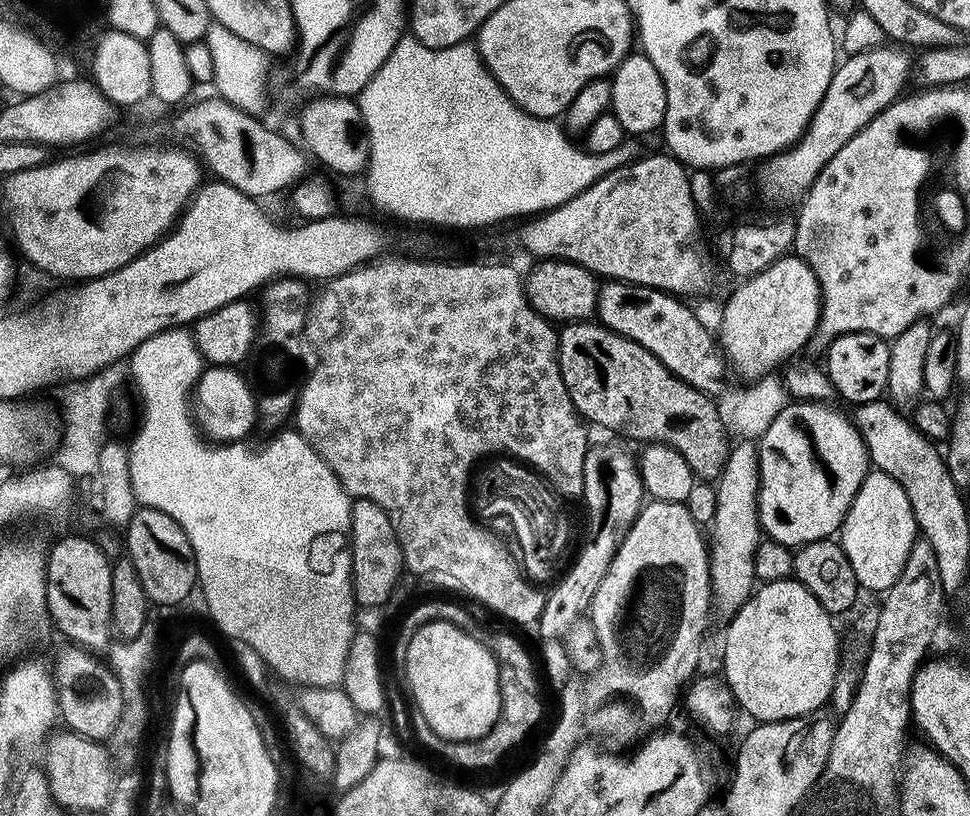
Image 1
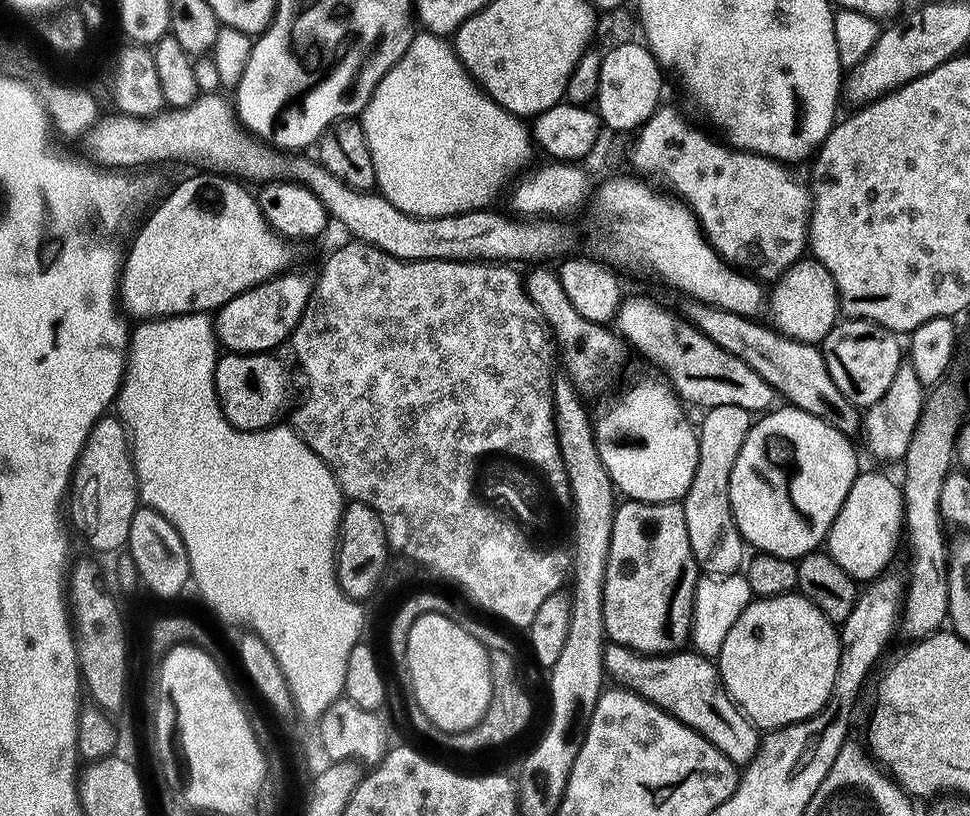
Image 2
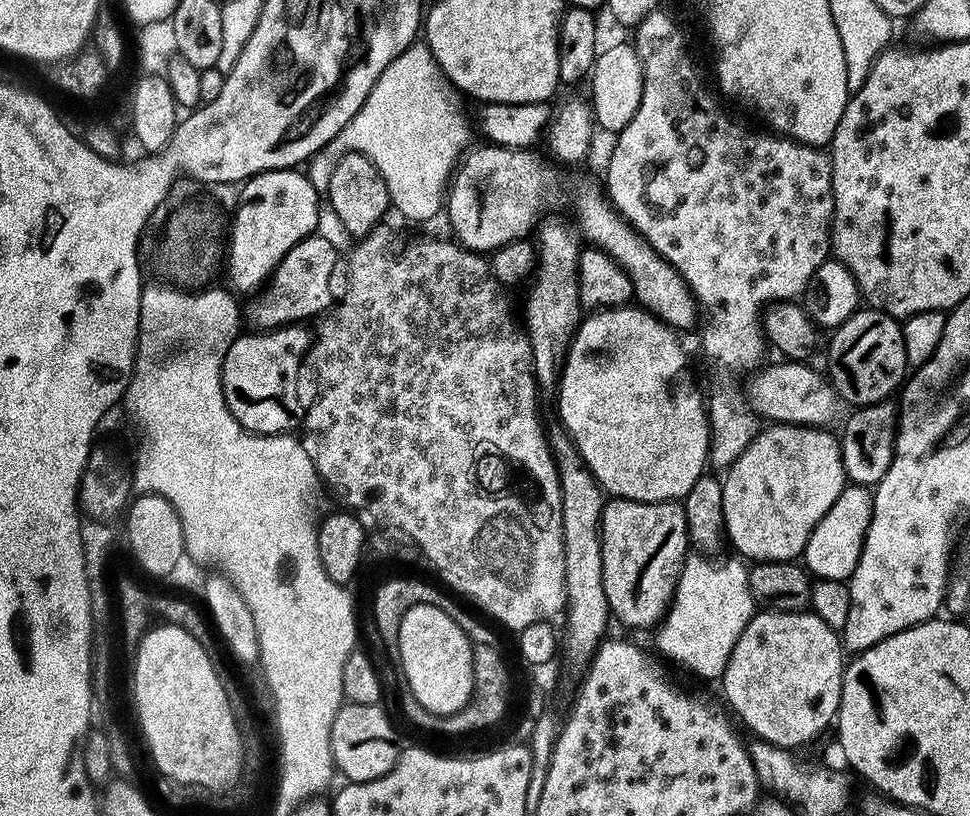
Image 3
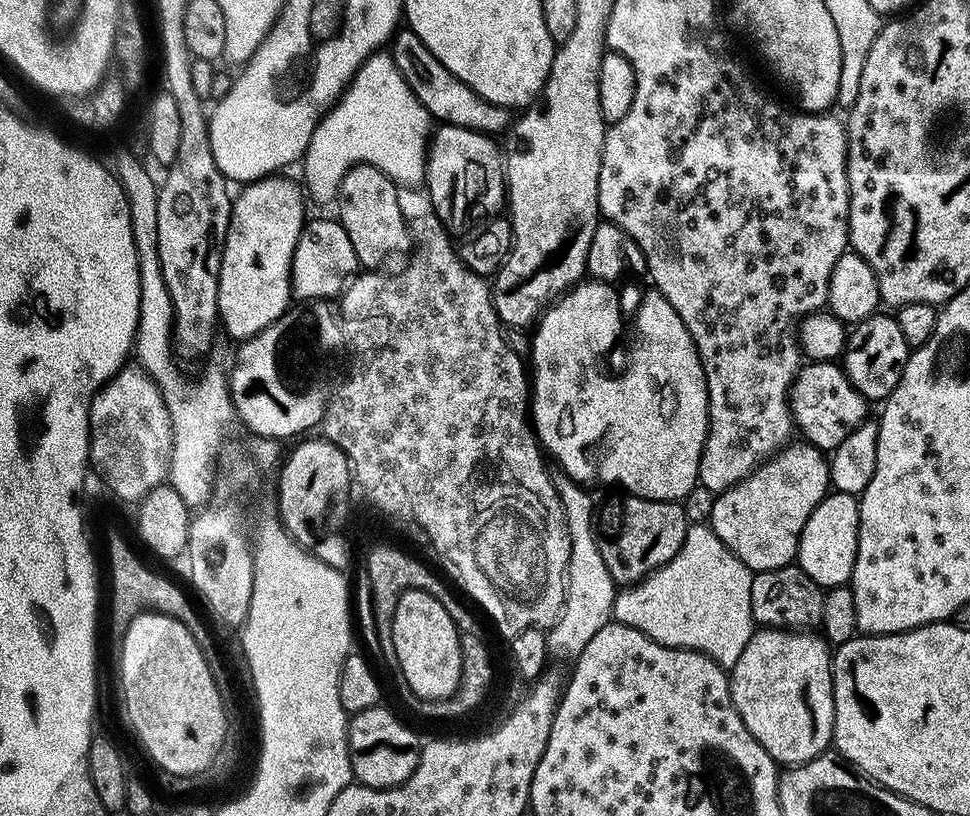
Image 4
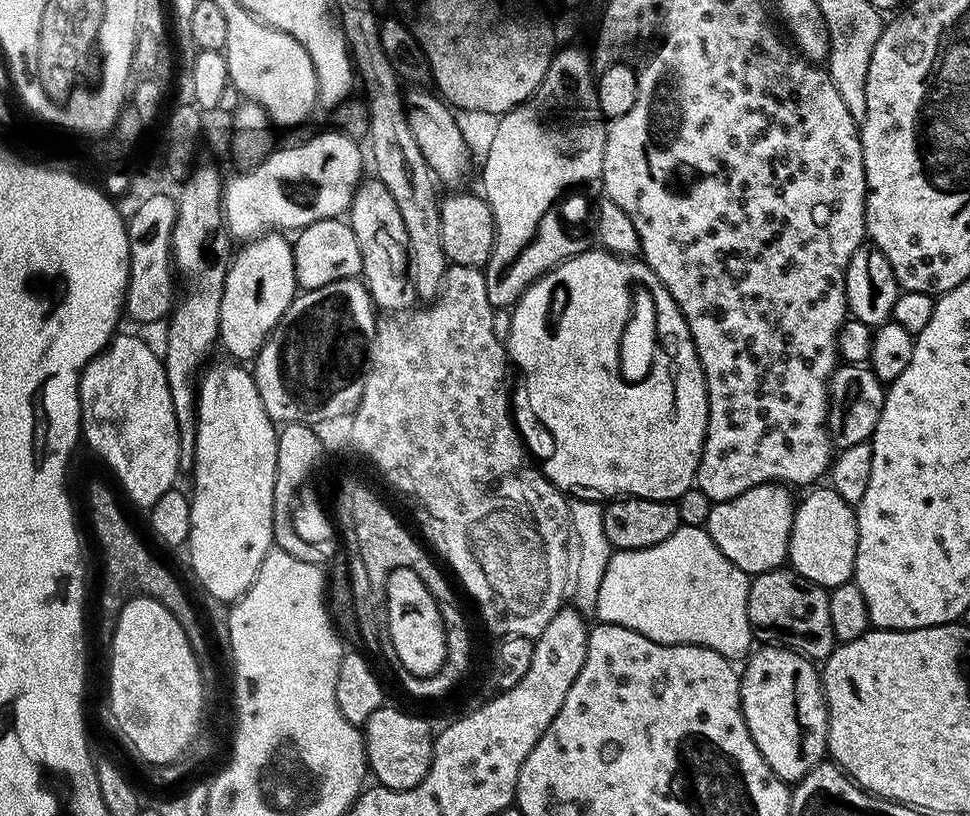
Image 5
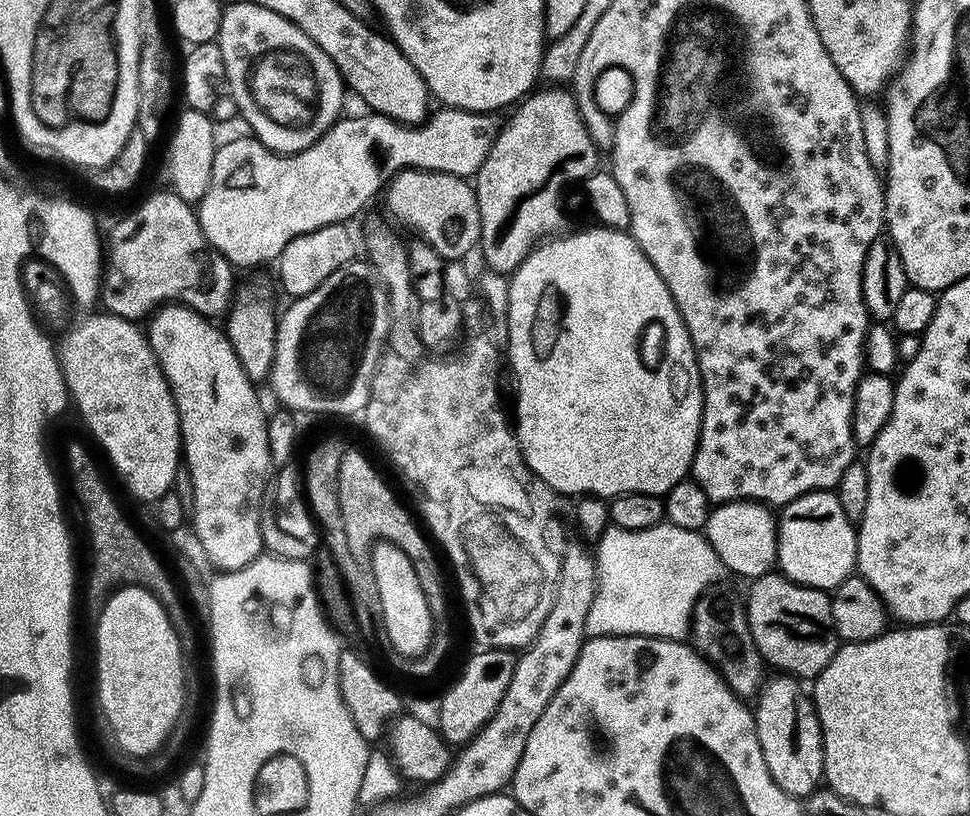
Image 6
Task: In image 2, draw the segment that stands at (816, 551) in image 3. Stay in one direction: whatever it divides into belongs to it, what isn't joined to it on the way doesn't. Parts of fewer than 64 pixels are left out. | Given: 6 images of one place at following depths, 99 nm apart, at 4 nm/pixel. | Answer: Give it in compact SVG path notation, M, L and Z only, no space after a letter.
M861 471L856 481L850 486L850 494L846 494L846 502L838 510L834 522L826 537L826 551L846 574L850 574L857 582L871 582L885 571L888 559L896 552L896 543L901 543L904 523L904 494L899 483L896 484L888 476L880 472Z

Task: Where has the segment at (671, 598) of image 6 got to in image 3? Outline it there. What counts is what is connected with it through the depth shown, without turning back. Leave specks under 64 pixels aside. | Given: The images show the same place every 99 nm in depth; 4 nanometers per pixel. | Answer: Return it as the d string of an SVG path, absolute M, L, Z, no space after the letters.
M702 554L689 555L685 560L668 613L657 629L656 642L664 655L686 665L696 675L718 680L756 605L750 594L747 565L739 559L724 563L712 560Z

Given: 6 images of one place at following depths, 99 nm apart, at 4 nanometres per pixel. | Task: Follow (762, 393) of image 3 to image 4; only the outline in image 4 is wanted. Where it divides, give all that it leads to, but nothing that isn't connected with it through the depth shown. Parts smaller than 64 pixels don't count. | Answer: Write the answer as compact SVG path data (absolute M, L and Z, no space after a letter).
M811 361L803 365L796 380L792 383L789 392L789 404L793 425L797 431L802 432L801 436L807 443L814 445L823 452L831 452L838 447L846 434L852 432L858 425L863 424L867 419L869 407L867 400L854 387L847 377L843 367L835 361Z

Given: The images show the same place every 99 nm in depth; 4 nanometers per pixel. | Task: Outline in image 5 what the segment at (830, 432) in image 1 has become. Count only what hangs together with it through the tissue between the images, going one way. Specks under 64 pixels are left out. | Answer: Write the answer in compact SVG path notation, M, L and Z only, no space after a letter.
M759 484L729 500L713 503L707 532L722 552L742 571L755 574L781 567L788 560L794 499L783 484Z

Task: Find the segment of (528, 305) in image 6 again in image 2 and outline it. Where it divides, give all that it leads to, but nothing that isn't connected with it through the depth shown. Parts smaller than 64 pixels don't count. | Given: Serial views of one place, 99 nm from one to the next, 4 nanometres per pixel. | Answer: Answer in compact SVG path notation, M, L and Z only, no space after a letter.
M644 376L637 382L637 384L630 385L629 388L626 389L625 392L622 393L621 396L618 397L617 400L601 414L600 420L604 423L604 425L602 425L601 428L599 425L598 428L600 457L606 466L608 476L612 479L613 485L615 485L621 493L624 491L626 494L625 497L627 497L628 500L643 500L646 504L671 504L673 502L683 501L686 490L690 490L690 482L696 473L696 467L698 466L698 454L700 453L700 442L698 439L697 429L693 427L693 425L691 428L691 426L684 421L684 409L686 409L685 405L682 403L680 396L677 395L677 392L668 380L661 378L660 376L659 378L656 376Z

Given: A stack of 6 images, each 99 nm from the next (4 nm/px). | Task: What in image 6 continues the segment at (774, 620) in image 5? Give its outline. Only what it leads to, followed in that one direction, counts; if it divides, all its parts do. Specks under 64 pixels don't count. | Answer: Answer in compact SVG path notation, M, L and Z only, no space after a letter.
M773 570L765 576L755 577L748 588L746 615L750 634L756 643L756 649L769 665L772 664L781 673L797 678L815 678L834 658L838 647L838 637L832 621L832 597L823 588L811 588L805 584L796 584L790 577Z

